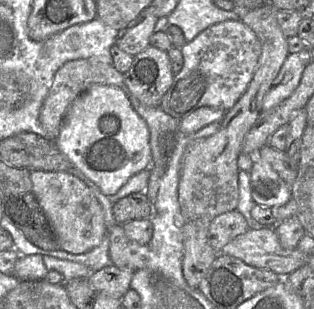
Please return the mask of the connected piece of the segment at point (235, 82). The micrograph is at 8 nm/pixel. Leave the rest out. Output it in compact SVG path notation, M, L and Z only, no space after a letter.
M238 20L224 21L212 25L199 33L192 41L186 42L180 51L183 56L183 67L174 75L173 82L163 95L159 108L166 114L183 119L196 109L209 106L229 110L244 94L249 86L261 55L261 43L252 29Z

